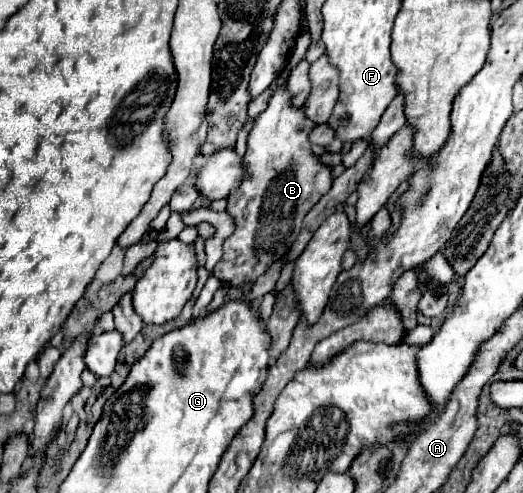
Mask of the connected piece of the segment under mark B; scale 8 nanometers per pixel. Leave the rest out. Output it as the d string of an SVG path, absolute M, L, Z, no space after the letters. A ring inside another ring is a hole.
M282 84L274 92L268 108L258 116L258 120L254 122L254 128L248 134L248 150L246 150L246 156L242 162L246 176L242 178L238 188L232 190L228 196L226 212L234 220L234 234L230 238L226 238L226 242L222 246L224 254L214 268L214 276L220 282L230 282L230 286L234 286L234 288L244 286L246 282L254 284L258 276L262 276L276 260L280 260L290 250L290 246L298 238L302 218L330 190L330 186L332 186L330 166L322 164L310 152L308 134L312 132L312 128L314 128L314 124L306 118L302 108L290 108L290 96L286 92L286 86Z

